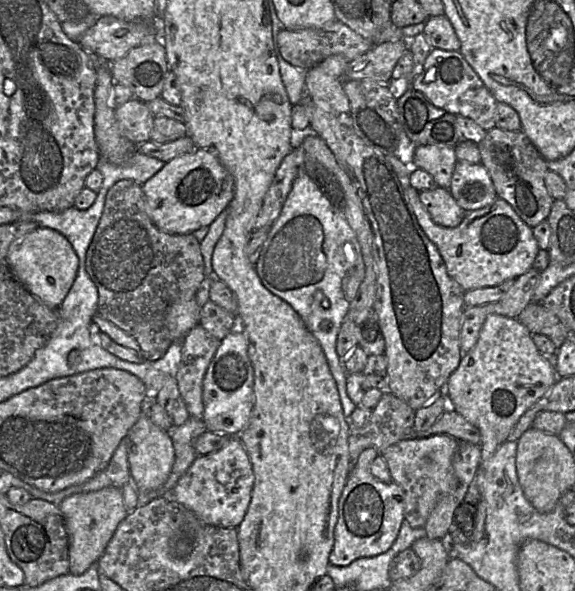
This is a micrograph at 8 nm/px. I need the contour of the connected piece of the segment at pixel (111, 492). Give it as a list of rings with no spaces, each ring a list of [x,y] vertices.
[[[106,487],[98,491],[71,495],[59,505],[69,538],[69,572],[83,574],[105,551],[120,522],[129,514],[121,489]]]

